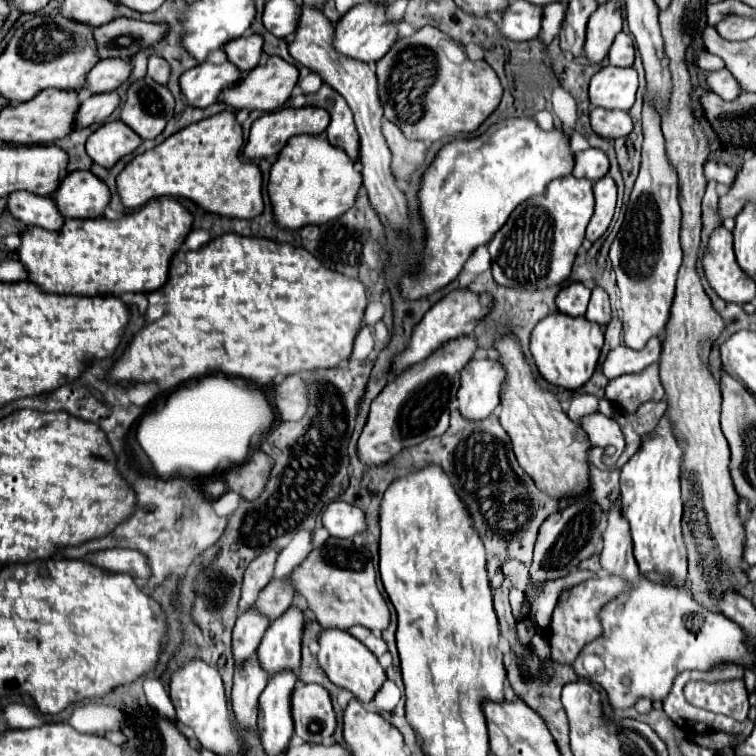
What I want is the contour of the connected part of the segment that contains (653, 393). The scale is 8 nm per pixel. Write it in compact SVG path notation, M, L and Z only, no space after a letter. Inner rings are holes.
M650 364L638 374L624 374L608 382L606 398L622 410L636 410L646 400L662 400L664 388L658 378L658 364Z

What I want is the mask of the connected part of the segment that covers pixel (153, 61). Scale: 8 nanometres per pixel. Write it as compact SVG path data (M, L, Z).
M152 54L148 58L148 76L152 80L156 80L160 84L166 84L168 82L168 72L170 72L170 68L168 68L168 62L164 58L160 58L156 54Z

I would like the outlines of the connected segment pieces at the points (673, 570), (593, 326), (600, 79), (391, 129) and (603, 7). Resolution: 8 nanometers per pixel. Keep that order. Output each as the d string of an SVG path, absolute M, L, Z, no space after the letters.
M660 418L658 426L640 438L636 454L622 466L620 490L622 512L630 522L634 540L634 556L640 572L664 572L672 574L674 584L680 586L686 580L686 544L682 536L684 502L680 492L680 464L684 448L674 434L670 418Z
M554 312L542 318L532 330L530 352L534 356L540 374L548 382L568 390L578 390L594 374L602 344L604 344L604 328L600 324L588 320L586 316L572 318L568 314Z
M604 66L590 80L590 104L606 110L628 112L638 90L638 74L634 68Z
M382 120L382 134L392 152L392 174L398 180L408 180L410 174L424 162L426 144L408 138L404 140L402 130L388 120Z
M616 2L600 4L588 20L588 34L584 44L584 56L590 64L600 64L614 42L614 36L622 30L622 12Z

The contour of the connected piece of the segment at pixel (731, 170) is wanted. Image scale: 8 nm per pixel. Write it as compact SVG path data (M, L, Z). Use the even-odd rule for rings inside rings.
M708 160L706 166L704 166L704 172L706 172L706 180L714 180L718 184L732 184L738 168L736 166L730 166L730 164L722 164L722 162L716 162L716 160Z

